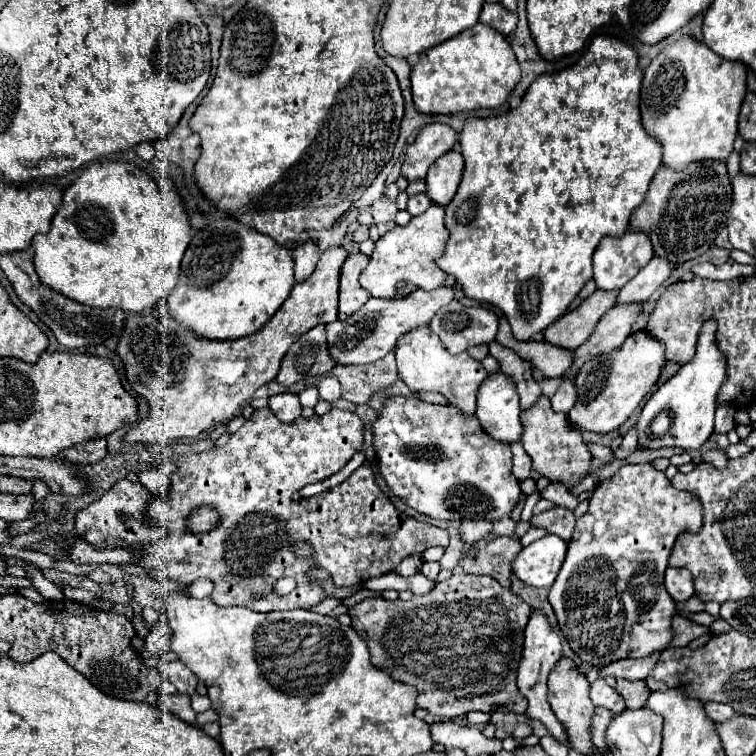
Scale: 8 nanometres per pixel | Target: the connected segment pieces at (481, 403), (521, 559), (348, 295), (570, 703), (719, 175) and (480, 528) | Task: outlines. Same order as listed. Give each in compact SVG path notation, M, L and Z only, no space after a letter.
M501 371L493 373L481 385L477 397L477 419L483 431L503 445L521 443L523 425L519 413L521 407L513 381Z
M557 535L527 545L513 561L513 573L527 585L551 587L567 553L567 543Z
M363 253L349 255L347 261L343 263L341 285L339 285L339 319L343 321L351 317L355 311L359 311L371 297L371 293L367 293L359 285L359 273L365 269L367 263L369 263L369 257Z
M561 657L555 667L551 669L549 673L549 703L555 711L555 715L559 717L559 721L565 725L569 737L571 737L571 743L573 743L573 749L583 753L583 755L589 755L591 749L593 749L593 743L591 743L591 737L589 737L589 723L591 723L591 717L593 717L593 703L589 699L589 679L585 673L579 671L577 663L569 657Z
M693 161L683 171L661 165L649 185L645 201L631 213L631 229L649 235L657 257L667 257L681 265L711 249L727 223L729 209L731 181L723 161Z
M463 521L459 527L461 539L467 545L473 545L477 541L481 541L483 537L487 537L493 531L493 523L491 521Z

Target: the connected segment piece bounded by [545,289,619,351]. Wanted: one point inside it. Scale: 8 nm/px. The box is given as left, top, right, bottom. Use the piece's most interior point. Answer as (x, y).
(569, 331)

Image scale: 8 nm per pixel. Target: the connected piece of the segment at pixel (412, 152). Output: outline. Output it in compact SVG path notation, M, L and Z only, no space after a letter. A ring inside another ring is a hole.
M447 123L425 125L407 147L401 175L409 181L423 179L439 155L445 155L457 143L457 133Z

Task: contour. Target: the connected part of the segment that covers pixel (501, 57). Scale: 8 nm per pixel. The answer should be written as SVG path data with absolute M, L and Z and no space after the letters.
M475 23L471 29L465 29L463 33L451 37L449 41L427 49L425 53L419 55L419 61L411 69L411 89L415 109L433 115L453 115L471 109L495 109L507 101L519 79L521 67L511 49L511 43L507 41L505 35L501 35L499 31L491 29L485 23Z

